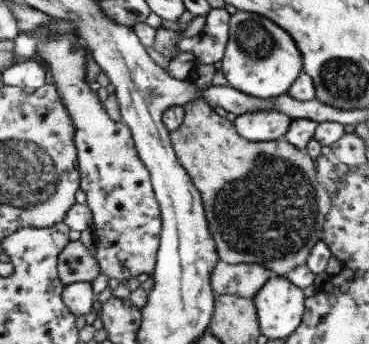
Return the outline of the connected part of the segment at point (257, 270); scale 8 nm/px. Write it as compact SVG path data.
M221 259L215 265L211 282L217 294L254 298L278 274L261 264L229 264Z

